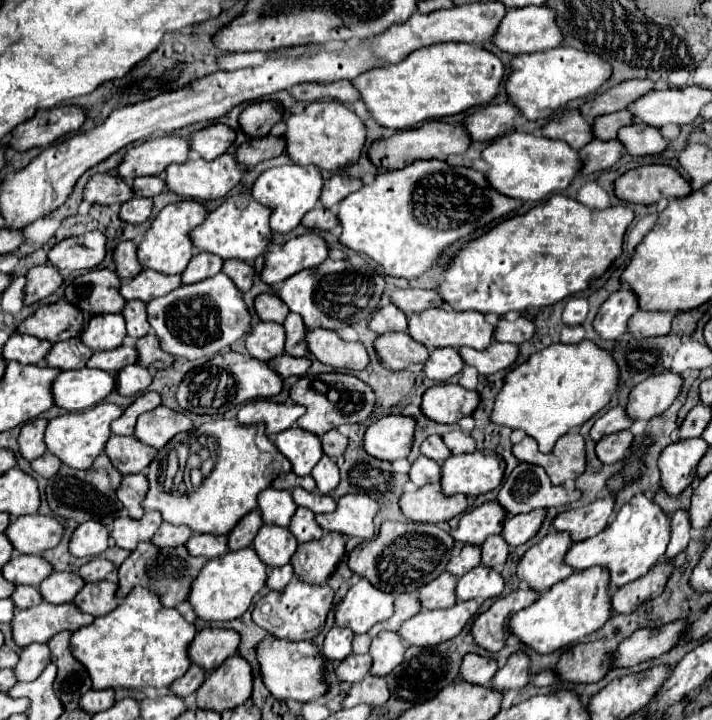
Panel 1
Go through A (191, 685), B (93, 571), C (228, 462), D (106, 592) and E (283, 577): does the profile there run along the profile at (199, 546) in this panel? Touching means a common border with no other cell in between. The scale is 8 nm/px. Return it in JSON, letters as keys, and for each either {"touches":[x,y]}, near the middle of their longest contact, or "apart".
{"A":"apart","B":"apart","C":{"touches":[211,534]},"D":"apart","E":"apart"}

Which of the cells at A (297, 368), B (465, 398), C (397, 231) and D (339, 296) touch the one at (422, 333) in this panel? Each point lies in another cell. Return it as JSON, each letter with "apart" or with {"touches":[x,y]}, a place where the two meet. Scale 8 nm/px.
{"A":"apart","B":"apart","C":"apart","D":"apart"}

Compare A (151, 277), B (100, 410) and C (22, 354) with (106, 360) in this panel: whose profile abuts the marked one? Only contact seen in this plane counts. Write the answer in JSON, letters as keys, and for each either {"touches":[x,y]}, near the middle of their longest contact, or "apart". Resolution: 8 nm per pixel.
{"A":"apart","B":"apart","C":"apart"}

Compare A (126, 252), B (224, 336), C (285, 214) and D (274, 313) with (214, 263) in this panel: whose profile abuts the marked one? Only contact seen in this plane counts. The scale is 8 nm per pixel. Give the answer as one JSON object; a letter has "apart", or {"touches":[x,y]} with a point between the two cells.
{"A":"apart","B":{"touches":[202,279]},"C":"apart","D":"apart"}

